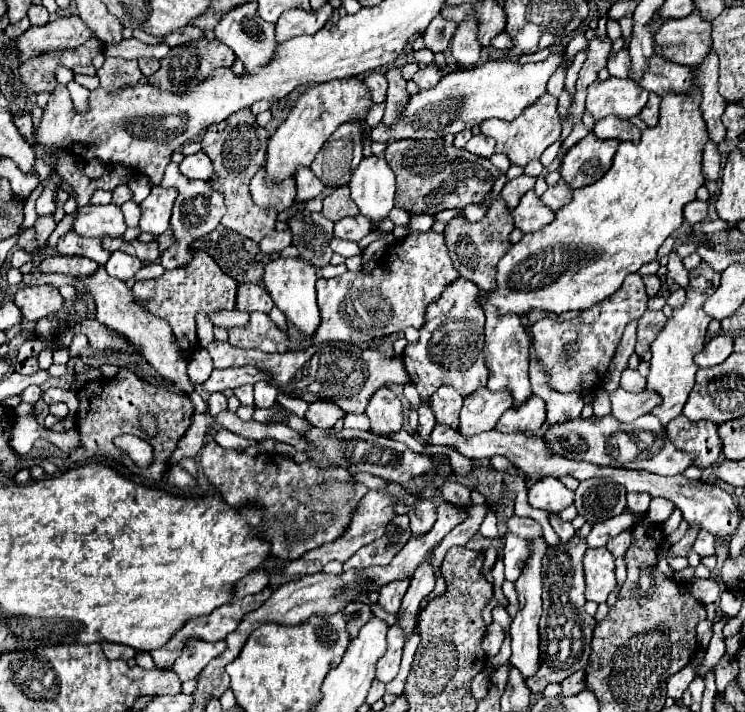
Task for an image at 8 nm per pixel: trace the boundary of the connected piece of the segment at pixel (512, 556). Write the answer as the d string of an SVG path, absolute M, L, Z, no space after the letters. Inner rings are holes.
M507 533L507 545L505 545L505 555L503 555L507 581L515 581L521 575L521 567L523 567L523 561L527 559L527 555L529 555L527 541Z

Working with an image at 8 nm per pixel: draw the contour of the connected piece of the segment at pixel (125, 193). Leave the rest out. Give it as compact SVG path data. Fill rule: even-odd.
M117 185L113 189L113 203L115 205L123 205L125 201L129 201L133 195L131 195L131 189L127 185Z

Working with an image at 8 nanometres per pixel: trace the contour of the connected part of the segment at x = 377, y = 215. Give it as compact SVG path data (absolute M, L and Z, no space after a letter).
M363 157L349 181L351 199L375 231L389 217L395 195L395 175L383 157Z

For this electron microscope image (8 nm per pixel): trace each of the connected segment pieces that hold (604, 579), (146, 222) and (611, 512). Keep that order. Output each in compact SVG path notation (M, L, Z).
M607 547L585 551L585 579L587 601L603 603L615 589L615 557Z
M153 187L147 199L139 203L141 207L141 219L139 219L139 229L145 233L151 233L155 237L163 235L169 229L169 219L171 219L171 209L175 203L177 191L175 189L163 189L163 187Z
M587 479L575 491L575 507L589 523L599 523L625 511L625 487L605 479Z

